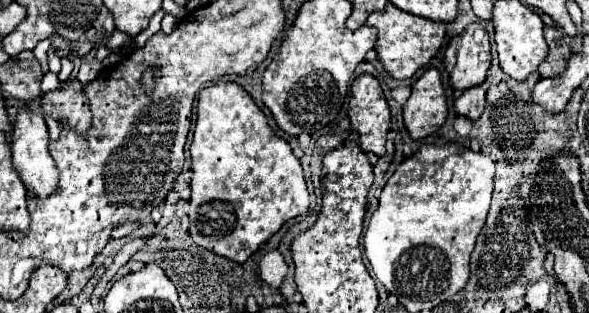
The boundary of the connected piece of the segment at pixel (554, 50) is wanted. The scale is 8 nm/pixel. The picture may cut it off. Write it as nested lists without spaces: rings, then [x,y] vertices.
[[[546,26],[544,36],[546,36],[550,52],[548,52],[548,58],[540,64],[538,72],[540,72],[542,78],[552,78],[552,76],[558,76],[558,74],[562,74],[566,70],[572,52],[570,52],[568,38],[566,38],[562,28]]]

